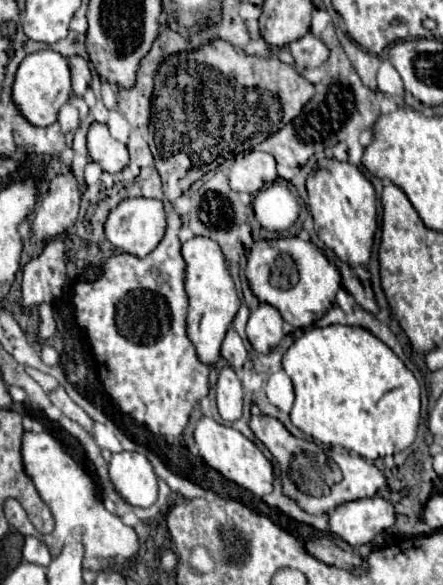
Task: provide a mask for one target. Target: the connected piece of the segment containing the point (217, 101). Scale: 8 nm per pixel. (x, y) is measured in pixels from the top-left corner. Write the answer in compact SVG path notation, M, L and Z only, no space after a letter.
M215 38L199 46L197 50L181 50L163 58L155 74L149 148L157 162L165 196L173 202L205 172L217 168L223 160L229 160L231 154L247 152L267 140L271 134L279 132L283 126L295 120L295 116L299 116L311 96L315 96L315 86L305 80L305 76L297 72L291 64L285 64L277 58L249 56L245 52L237 52L231 42L221 38Z

